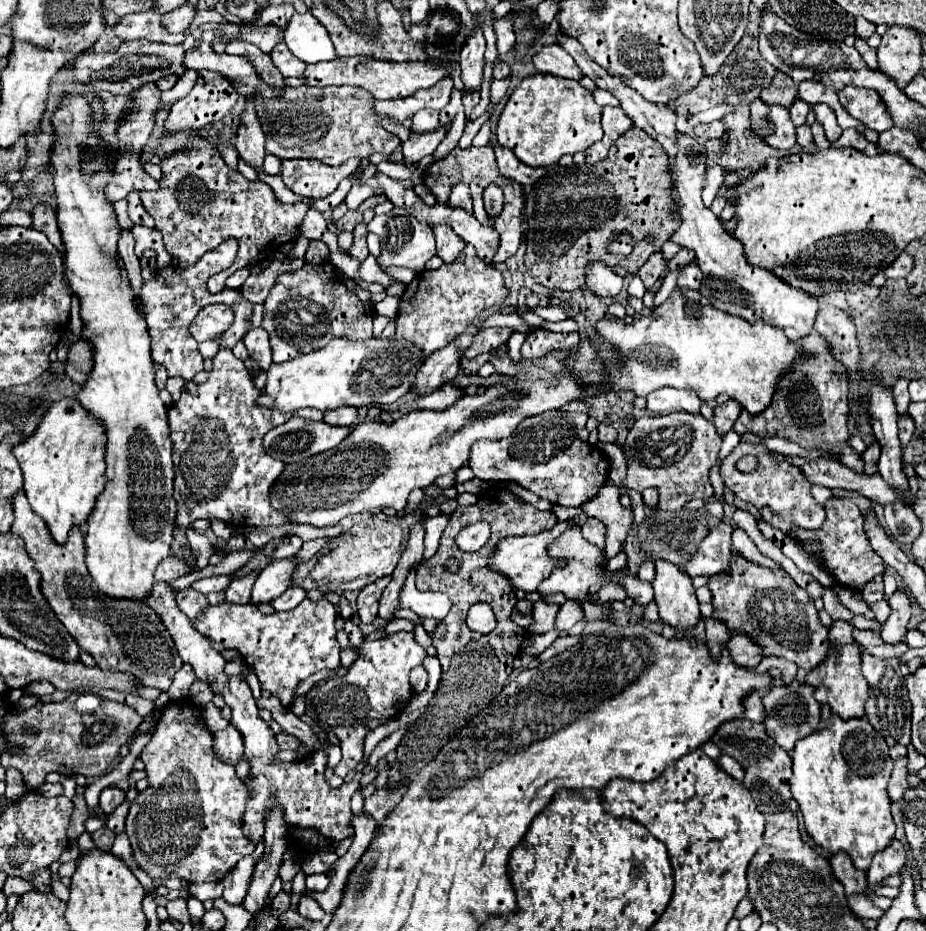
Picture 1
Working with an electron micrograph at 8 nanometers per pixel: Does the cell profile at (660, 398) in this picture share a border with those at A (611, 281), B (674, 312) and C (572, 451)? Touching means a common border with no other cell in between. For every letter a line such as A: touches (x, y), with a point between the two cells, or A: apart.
A: apart
B: touches (678, 388)
C: apart

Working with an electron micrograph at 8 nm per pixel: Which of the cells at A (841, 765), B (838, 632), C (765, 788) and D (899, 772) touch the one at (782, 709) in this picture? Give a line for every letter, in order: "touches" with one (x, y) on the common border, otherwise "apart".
A: touches (809, 733)
B: touches (813, 692)
C: touches (773, 740)
D: apart

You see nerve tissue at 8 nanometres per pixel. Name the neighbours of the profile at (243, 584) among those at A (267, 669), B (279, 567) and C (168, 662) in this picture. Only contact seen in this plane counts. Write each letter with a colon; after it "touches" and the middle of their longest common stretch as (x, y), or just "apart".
A: touches (237, 602)
B: touches (251, 586)
C: apart

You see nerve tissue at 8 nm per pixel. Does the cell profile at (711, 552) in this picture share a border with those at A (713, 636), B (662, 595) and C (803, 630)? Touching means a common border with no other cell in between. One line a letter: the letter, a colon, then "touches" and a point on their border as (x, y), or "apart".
A: apart
B: touches (684, 572)
C: touches (726, 567)

